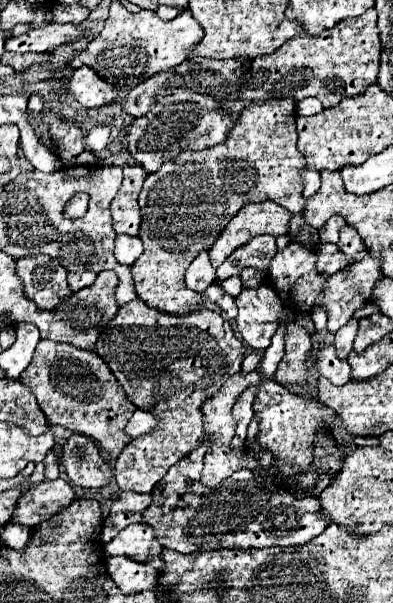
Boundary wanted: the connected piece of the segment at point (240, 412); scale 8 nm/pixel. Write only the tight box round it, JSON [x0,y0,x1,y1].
[232,386,260,448]

